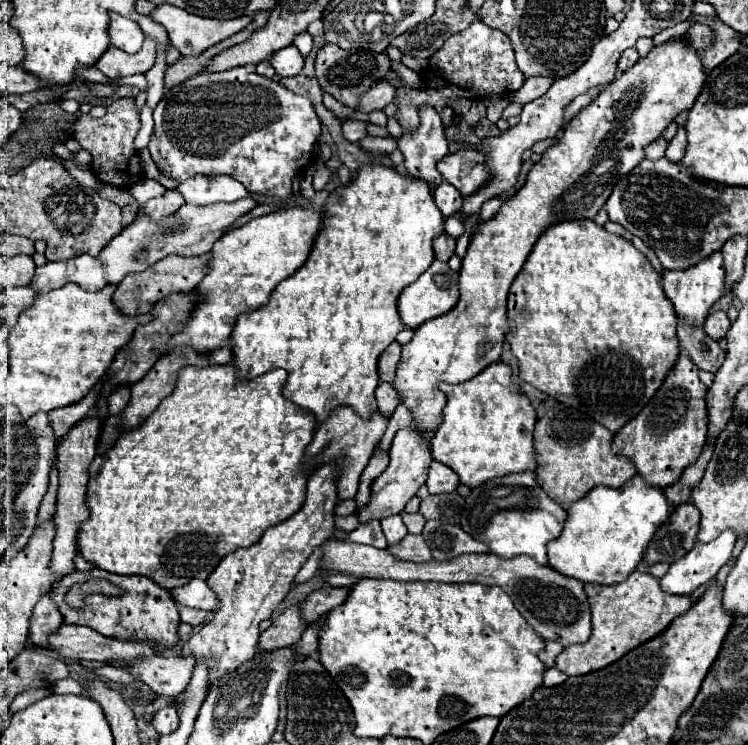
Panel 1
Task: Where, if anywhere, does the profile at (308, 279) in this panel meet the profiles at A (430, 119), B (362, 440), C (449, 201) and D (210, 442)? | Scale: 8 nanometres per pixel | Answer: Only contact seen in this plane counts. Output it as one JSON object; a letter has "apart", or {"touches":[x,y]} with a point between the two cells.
{"A":{"touches":[415,177]},"B":{"touches":[352,408]},"C":{"touches":[436,205]},"D":{"touches":[282,387]}}

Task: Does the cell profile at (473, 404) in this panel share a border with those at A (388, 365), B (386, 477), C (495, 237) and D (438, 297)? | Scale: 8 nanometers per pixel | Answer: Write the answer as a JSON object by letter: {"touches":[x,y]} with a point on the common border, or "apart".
{"A":"apart","B":{"touches":[429,447]},"C":{"touches":[456,383]},"D":"apart"}

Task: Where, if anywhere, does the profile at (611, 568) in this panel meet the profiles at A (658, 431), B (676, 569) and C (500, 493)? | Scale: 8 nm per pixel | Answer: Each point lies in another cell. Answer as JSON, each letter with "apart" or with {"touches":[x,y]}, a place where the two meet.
{"A":{"touches":[650,484]},"B":"apart","C":{"touches":[557,538]}}

